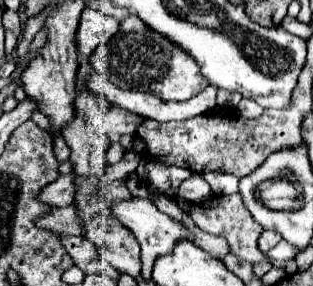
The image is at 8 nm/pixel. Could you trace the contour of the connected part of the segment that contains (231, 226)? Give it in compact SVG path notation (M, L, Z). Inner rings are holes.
M232 194L232 196L210 196L202 202L190 202L188 206L188 214L190 218L198 224L200 230L214 234L214 236L222 236L228 240L230 244L230 252L242 260L248 262L264 262L264 254L258 250L258 236L262 234L264 228L260 228L260 224L256 224L256 220L252 218L252 214L244 208L240 194Z

